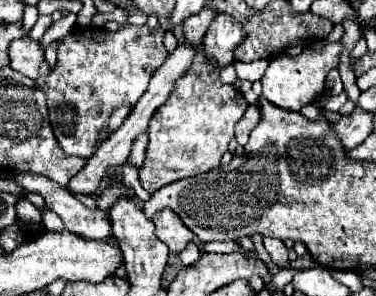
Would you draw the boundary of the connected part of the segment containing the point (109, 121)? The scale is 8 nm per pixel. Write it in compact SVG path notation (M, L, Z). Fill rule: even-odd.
M126 24L116 32L88 28L72 30L58 46L56 68L36 80L38 88L48 98L48 112L54 136L66 154L88 158L96 150L100 132L114 132L130 108L146 92L150 76L168 56L162 44L166 32L158 28L150 32L146 26Z

